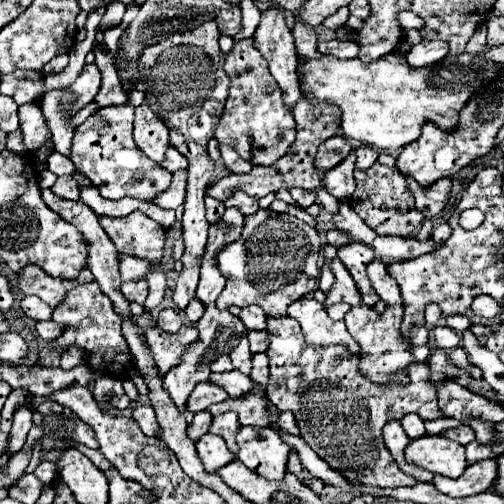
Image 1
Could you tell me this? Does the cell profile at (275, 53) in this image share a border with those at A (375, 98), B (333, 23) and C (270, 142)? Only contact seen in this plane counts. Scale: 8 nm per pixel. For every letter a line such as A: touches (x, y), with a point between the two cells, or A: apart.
A: touches (298, 80)
B: apart
C: touches (271, 74)

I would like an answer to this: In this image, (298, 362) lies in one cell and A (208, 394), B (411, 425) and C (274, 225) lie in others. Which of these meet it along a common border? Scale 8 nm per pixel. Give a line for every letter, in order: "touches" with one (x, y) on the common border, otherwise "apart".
A: apart
B: touches (414, 413)
C: touches (277, 316)

